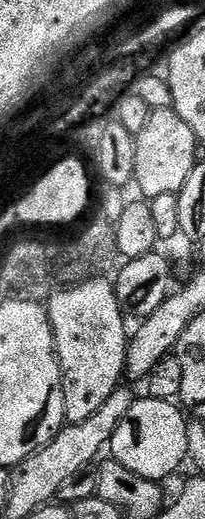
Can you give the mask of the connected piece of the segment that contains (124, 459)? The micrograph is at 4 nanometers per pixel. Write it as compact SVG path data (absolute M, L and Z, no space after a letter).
M146 395L140 396L133 401L128 414L121 419L120 425L113 434L109 444L110 456L133 475L141 475L150 481L166 482L166 477L173 476L182 467L183 461L188 460L187 422L188 418L175 401L162 401Z

